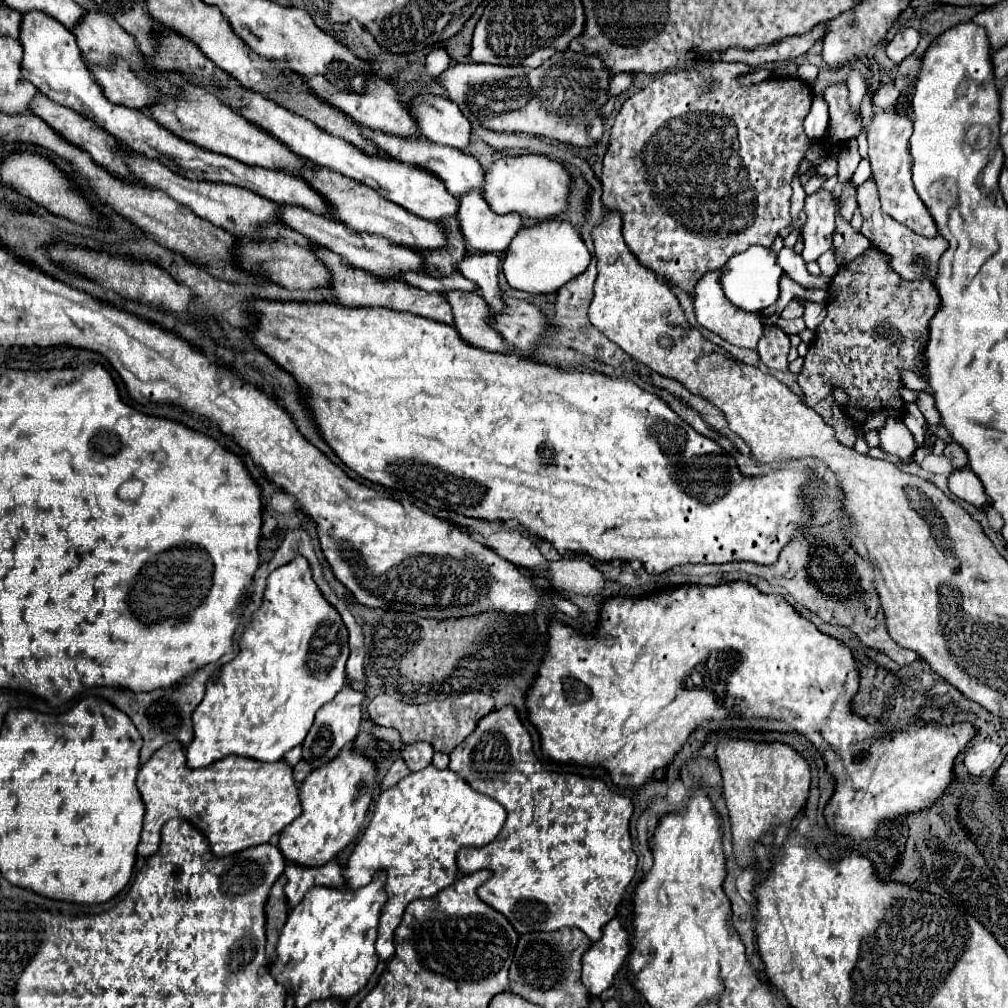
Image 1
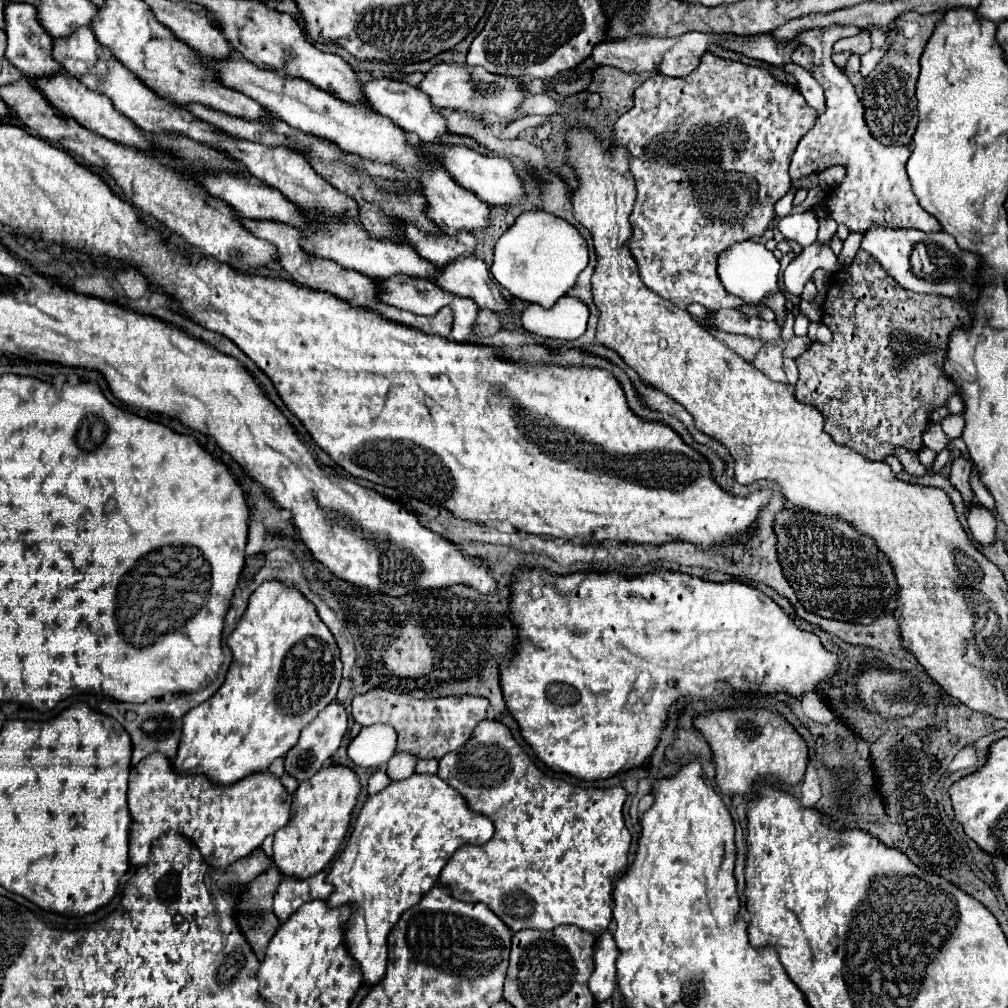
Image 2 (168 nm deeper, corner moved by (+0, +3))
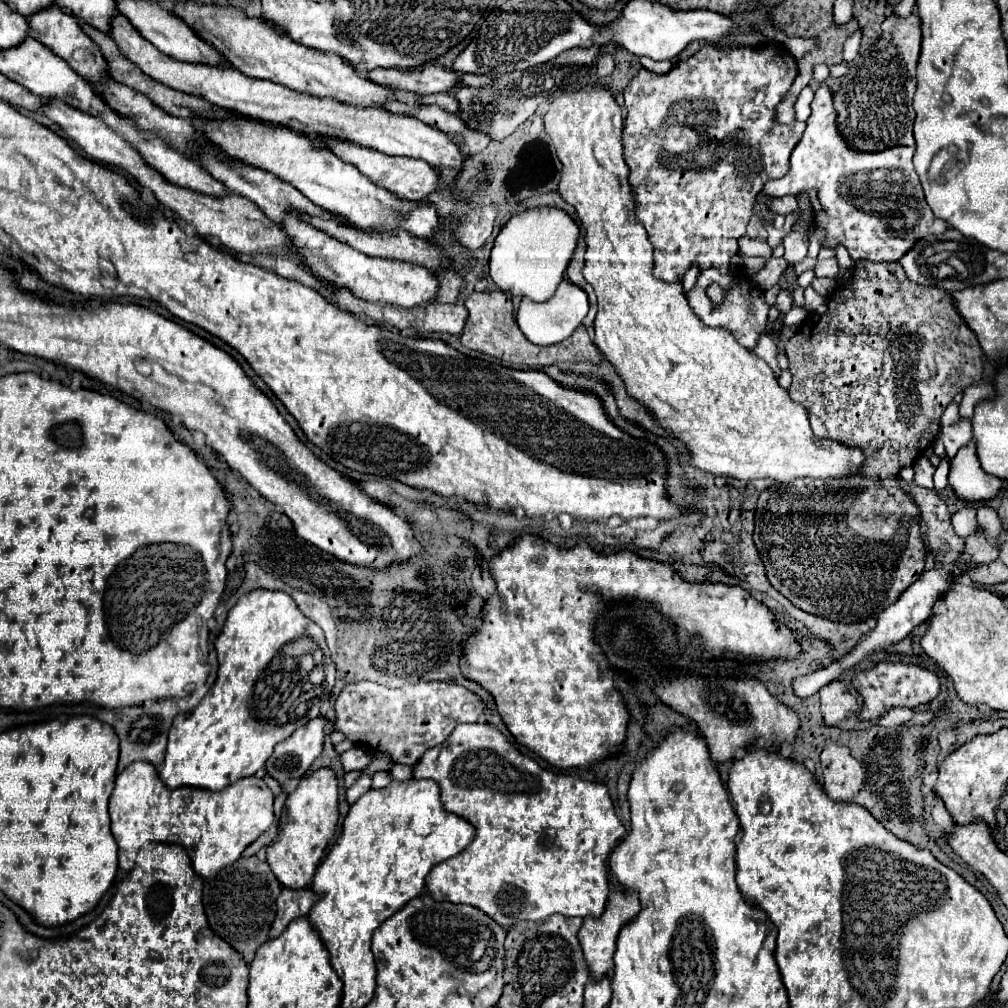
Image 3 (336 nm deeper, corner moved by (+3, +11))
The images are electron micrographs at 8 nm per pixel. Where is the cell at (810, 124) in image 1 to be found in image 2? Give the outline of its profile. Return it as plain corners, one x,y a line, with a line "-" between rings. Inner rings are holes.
787,64
783,66
783,70
791,76
797,78
799,84
799,92
803,94
803,98
807,100
809,106
813,106
819,114
823,114
825,108
825,96
823,96
823,86
817,84
817,80
811,76
811,72
807,72
805,68
801,68
799,64

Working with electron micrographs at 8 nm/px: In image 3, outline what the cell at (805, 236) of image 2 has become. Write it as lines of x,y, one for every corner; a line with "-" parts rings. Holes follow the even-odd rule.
788,232
784,236
784,258
792,264
798,264
808,252
808,236
802,232

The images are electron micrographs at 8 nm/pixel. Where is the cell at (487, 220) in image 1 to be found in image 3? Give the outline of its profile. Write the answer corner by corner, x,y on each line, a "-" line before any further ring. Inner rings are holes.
324,136
326,142
328,142
328,148
338,156
342,158
344,162
350,162
354,164
364,176
368,176
372,182
376,182
378,186
390,190
392,194
400,196
400,198
406,198
406,200
414,200
414,202
422,202
426,200
432,192
440,190
440,176
438,172
426,164
424,160
414,160
414,158
404,158
404,156
388,156
388,154
380,154
372,148
362,148
358,144
348,144
346,140
338,140
338,138
330,138
330,136

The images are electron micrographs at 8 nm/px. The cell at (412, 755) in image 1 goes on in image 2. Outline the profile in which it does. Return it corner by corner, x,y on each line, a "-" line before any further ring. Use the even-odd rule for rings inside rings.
395,754
389,762
387,762
387,776
389,780
405,780
407,776
411,776
415,772
415,764
417,764
417,758
411,756
411,754

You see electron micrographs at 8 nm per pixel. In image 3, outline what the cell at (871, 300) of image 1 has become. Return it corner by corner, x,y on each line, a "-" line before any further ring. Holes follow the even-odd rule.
856,260
854,262
854,274
848,282
840,282
836,292
828,296
828,310
820,316
816,312
810,312
806,320
802,322
800,330
788,340
786,344
786,354
790,360
790,372
792,372
792,384
788,388
790,398
798,404
802,404
808,414
810,414
810,424
816,436
822,438
832,438
836,442
848,444
848,446
858,446
866,454
864,462
864,472
858,474
856,478
840,480
840,482
822,482
822,480
804,480
806,486
798,486
798,480
792,482
790,486
774,484
766,492
760,494
758,498
758,508
756,508
756,530
754,530
754,544
758,546
760,558
766,566
768,580
770,584
784,594
796,608
824,616
834,622
866,622
870,616
876,618
884,608
894,604
898,596
918,580
918,576
924,572
924,558
926,558
926,544
922,538
920,530
920,512
912,498
896,484
898,470
902,466
910,466
914,458
918,458
924,448
932,446
936,436
940,434
940,416
944,408
954,400
954,396
962,390
966,390
972,384
980,384
982,374
984,374
984,352
976,340
976,334
970,330
970,326
964,322
960,312
956,310
956,304
950,296
950,292
942,288
932,288
932,286
920,286
912,284
902,266
898,262
884,262
884,264
872,264
872,260

